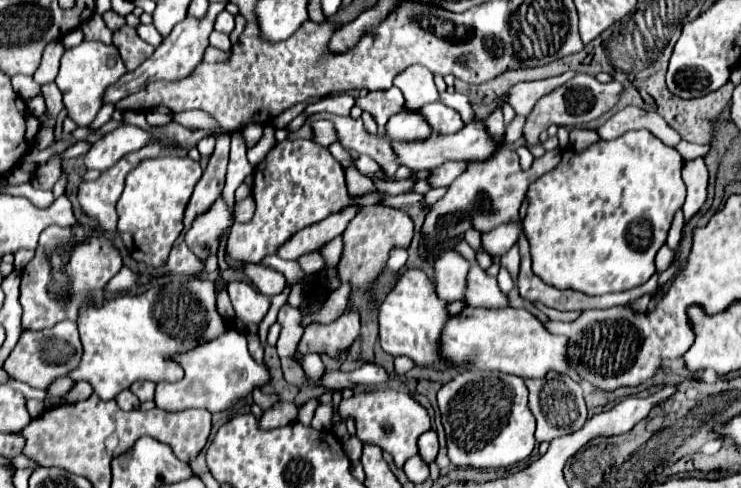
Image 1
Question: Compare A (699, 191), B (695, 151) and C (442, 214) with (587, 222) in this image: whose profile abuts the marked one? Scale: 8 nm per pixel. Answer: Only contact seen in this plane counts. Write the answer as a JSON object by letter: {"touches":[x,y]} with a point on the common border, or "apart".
{"A":{"touches":[684,183]},"B":{"touches":[680,154]},"C":{"touches":[545,173]}}

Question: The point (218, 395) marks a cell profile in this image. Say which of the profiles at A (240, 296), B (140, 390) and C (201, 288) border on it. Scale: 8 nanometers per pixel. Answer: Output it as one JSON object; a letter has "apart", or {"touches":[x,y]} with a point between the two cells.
{"A":{"touches":[241,320]},"B":{"touches":[154,391]},"C":{"touches":[185,351]}}

